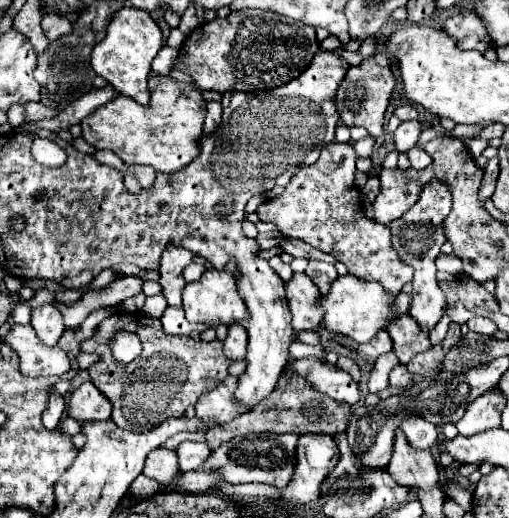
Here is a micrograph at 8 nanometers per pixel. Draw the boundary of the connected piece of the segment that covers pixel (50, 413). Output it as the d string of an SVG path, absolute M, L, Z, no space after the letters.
M52 398L50 402L48 402L48 408L44 410L44 414L42 414L42 422L44 422L44 426L48 428L48 430L54 430L56 428L56 424L58 424L58 420L62 418L62 414L64 414L64 400L60 400L60 398Z

